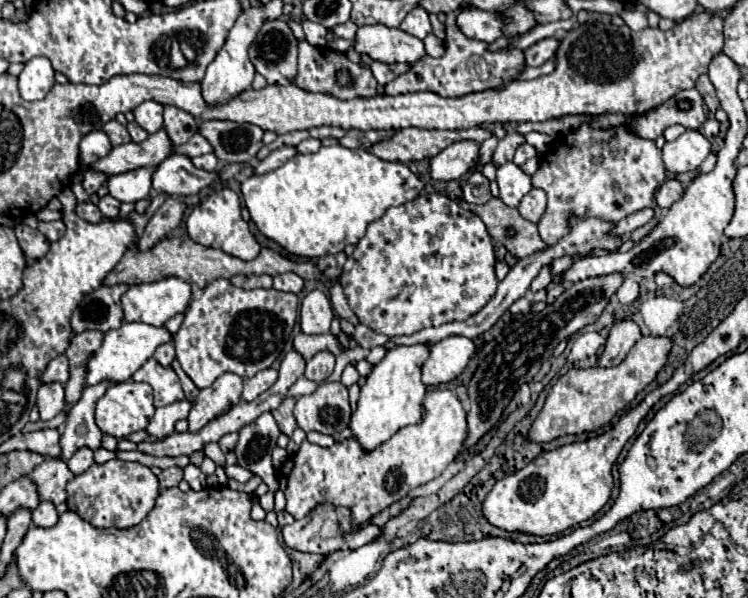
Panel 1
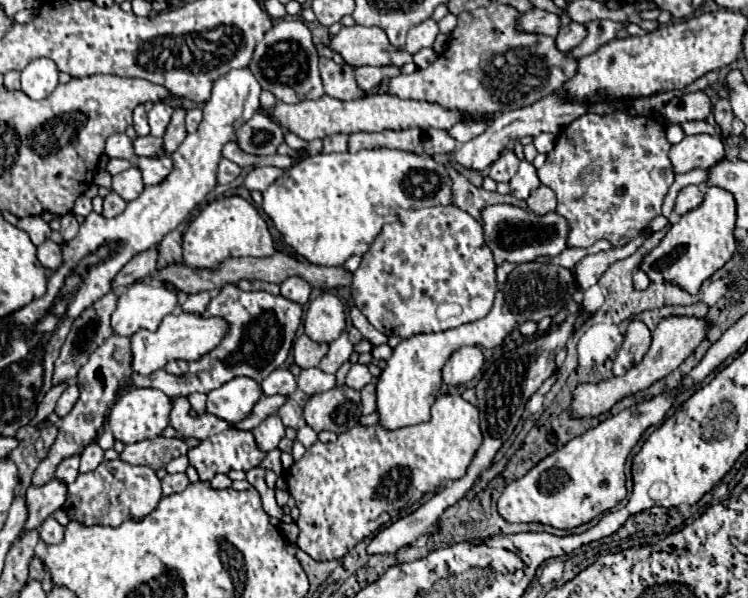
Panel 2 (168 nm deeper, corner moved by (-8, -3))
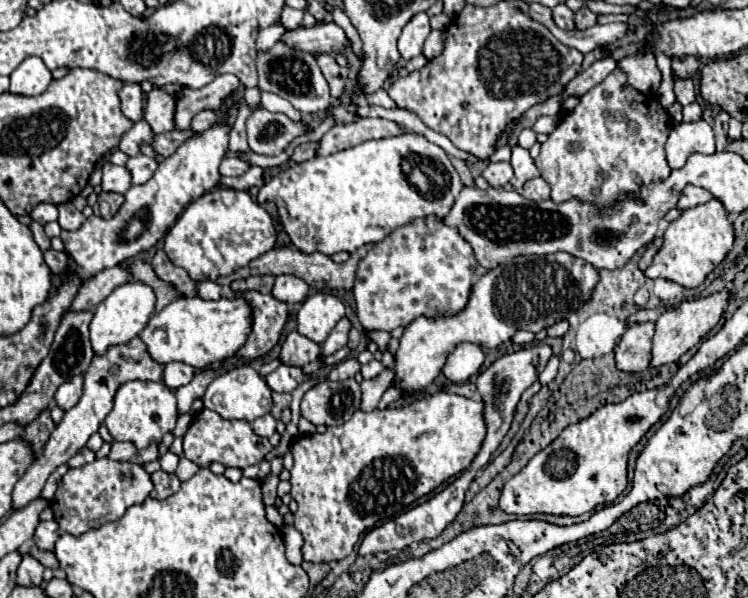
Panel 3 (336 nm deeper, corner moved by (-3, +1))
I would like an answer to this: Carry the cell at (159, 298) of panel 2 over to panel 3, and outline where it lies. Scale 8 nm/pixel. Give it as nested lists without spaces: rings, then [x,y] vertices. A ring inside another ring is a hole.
[[[129,281],[125,285],[119,285],[95,311],[93,311],[93,319],[89,325],[89,335],[91,335],[91,347],[95,355],[103,355],[109,347],[113,345],[123,345],[127,341],[131,341],[133,337],[137,337],[151,313],[155,309],[155,293],[151,287],[147,287],[145,283],[135,283]]]

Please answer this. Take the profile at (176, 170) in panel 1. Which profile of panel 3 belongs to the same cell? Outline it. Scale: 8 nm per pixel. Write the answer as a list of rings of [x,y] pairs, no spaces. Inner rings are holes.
[[[137,155],[137,157],[129,157],[125,167],[131,173],[131,183],[133,185],[143,185],[153,177],[153,173],[157,169],[157,161],[147,157],[147,155]]]

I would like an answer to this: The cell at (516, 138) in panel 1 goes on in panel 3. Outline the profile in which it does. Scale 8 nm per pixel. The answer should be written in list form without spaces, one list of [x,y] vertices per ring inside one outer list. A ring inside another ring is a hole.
[[[489,163],[489,167],[483,171],[483,177],[487,179],[489,187],[503,187],[513,177],[513,169],[509,163]]]

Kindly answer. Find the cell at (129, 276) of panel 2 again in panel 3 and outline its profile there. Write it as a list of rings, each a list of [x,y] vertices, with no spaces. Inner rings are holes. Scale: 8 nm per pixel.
[[[121,265],[99,271],[95,277],[83,281],[69,311],[91,311],[95,309],[115,287],[129,281],[129,271]]]

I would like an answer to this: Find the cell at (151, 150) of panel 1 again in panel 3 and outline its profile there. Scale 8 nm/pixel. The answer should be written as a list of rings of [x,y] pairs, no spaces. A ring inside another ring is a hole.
[[[219,75],[215,81],[205,85],[203,89],[181,89],[177,97],[177,113],[175,127],[189,129],[191,117],[203,109],[219,109],[223,101],[239,89],[241,81],[235,75]]]

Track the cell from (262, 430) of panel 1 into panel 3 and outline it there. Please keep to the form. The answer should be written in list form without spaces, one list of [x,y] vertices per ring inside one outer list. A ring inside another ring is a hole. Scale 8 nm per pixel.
[[[267,413],[267,415],[263,415],[263,417],[259,417],[259,419],[255,419],[253,423],[251,423],[251,427],[253,427],[253,431],[257,433],[257,435],[261,435],[261,437],[271,437],[273,433],[275,433],[275,419]]]

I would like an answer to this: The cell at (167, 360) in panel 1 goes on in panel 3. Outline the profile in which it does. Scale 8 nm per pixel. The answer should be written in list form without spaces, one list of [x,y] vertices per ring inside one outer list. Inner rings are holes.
[[[167,363],[165,365],[165,375],[163,375],[163,383],[171,389],[183,387],[187,385],[195,375],[195,369],[191,365],[185,363]]]

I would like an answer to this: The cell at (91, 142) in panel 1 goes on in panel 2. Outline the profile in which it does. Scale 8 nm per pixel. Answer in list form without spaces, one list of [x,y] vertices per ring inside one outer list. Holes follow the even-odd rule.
[[[116,133],[112,137],[106,139],[106,147],[104,147],[104,155],[108,159],[128,159],[128,161],[136,161],[134,149],[132,149],[132,141],[126,133]]]

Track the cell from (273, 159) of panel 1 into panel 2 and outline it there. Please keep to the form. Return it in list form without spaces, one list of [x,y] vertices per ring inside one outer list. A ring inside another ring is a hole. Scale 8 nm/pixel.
[[[254,167],[254,169],[248,173],[248,177],[244,179],[244,187],[250,189],[250,191],[254,191],[254,189],[264,191],[264,189],[266,189],[268,185],[272,185],[282,173],[284,173],[284,171],[278,169],[278,167]]]

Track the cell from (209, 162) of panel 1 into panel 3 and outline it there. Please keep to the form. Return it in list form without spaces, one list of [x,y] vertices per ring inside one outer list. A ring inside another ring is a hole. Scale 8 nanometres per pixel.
[[[225,157],[223,161],[221,161],[221,175],[231,175],[231,177],[239,177],[239,175],[243,175],[247,169],[249,169],[251,165],[247,163],[247,161],[241,161],[241,159],[229,159],[229,157]]]

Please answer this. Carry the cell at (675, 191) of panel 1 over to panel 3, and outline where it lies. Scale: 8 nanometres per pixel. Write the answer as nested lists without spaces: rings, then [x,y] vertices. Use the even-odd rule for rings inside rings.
[[[687,185],[681,193],[681,199],[677,203],[677,207],[681,211],[685,209],[691,209],[691,207],[697,207],[697,205],[703,205],[707,201],[711,201],[713,195],[707,191],[707,189],[701,189],[701,187],[695,187],[695,185]]]

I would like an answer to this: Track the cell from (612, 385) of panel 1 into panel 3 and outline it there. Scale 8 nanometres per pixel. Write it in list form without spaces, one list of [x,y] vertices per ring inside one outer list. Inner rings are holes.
[[[717,291],[717,293],[707,295],[707,297],[683,301],[675,309],[667,309],[667,313],[663,313],[657,319],[657,331],[655,331],[655,337],[653,337],[653,359],[651,359],[651,367],[673,363],[685,351],[689,351],[693,345],[697,345],[719,323],[719,319],[723,317],[723,313],[725,313],[725,309],[729,305],[729,297],[731,295],[727,291]]]

